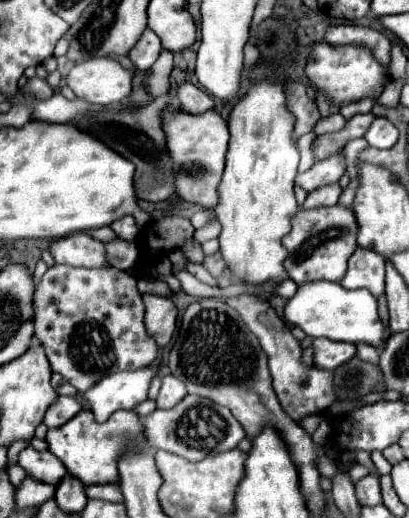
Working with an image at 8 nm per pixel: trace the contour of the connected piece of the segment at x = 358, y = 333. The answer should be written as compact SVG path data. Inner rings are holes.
M306 283L298 287L298 293L288 301L284 309L286 321L304 329L308 337L328 337L332 341L346 343L368 343L376 349L384 349L390 329L380 323L376 297L366 289L344 289L338 283Z

